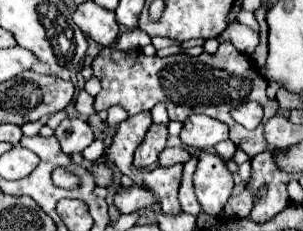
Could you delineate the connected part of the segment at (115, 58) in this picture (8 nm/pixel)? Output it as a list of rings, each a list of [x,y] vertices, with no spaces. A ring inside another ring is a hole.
[[[228,41],[222,43],[214,55],[210,53],[202,53],[198,57],[172,55],[164,59],[146,57],[144,53],[140,53],[140,49],[118,51],[112,47],[104,47],[94,59],[92,71],[94,77],[102,81],[102,91],[94,99],[96,113],[108,109],[110,105],[122,105],[130,115],[136,115],[140,111],[150,111],[158,101],[164,101],[168,107],[170,121],[184,123],[190,115],[202,113],[226,123],[230,127],[230,139],[234,141],[234,145],[250,157],[254,157],[256,153],[260,153],[260,149],[264,149],[262,127],[278,111],[278,103],[266,97],[268,81],[260,75],[252,59],[240,53]],[[244,101],[258,101],[264,109],[262,125],[256,127],[254,131],[236,125],[236,121],[232,121],[230,117],[230,111]]]

